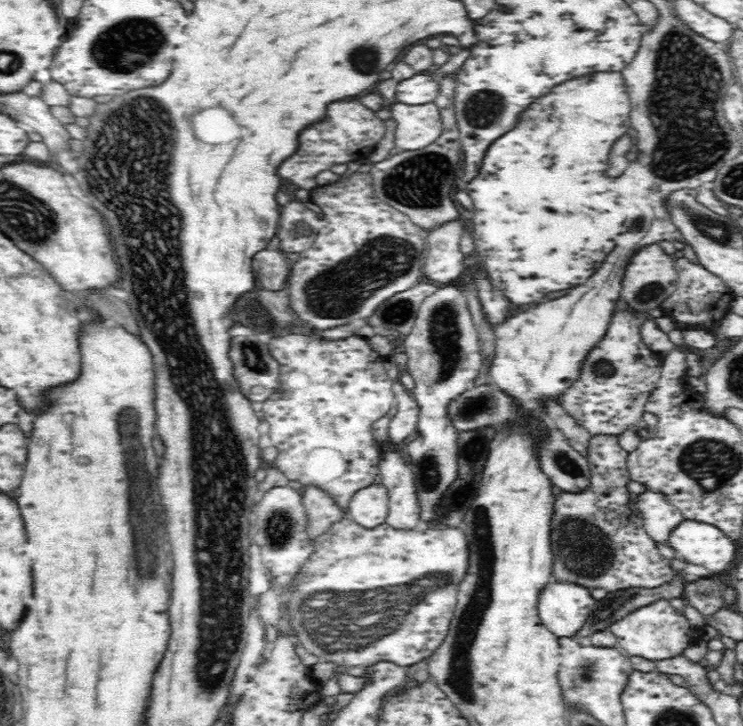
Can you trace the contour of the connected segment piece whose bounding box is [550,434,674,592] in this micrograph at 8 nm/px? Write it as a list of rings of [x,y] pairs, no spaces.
[[[612,434],[592,435],[587,445],[586,460],[590,465],[588,486],[582,492],[562,492],[552,498],[550,518],[550,549],[552,549],[552,576],[554,580],[577,583],[590,590],[604,589],[607,592],[638,587],[656,589],[670,583],[674,570],[664,558],[657,542],[646,533],[640,516],[632,518],[628,502],[632,497],[629,484],[632,482],[627,469],[628,452],[622,449],[620,436]]]

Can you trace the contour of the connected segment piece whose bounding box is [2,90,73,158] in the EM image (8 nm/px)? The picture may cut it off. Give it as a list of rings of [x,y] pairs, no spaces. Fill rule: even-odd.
[[[22,90],[18,92],[2,92],[3,102],[8,104],[16,116],[19,124],[26,129],[34,130],[42,136],[42,142],[52,152],[54,158],[56,151],[70,151],[70,133],[65,125],[52,115],[50,106],[42,100],[42,95],[27,96]]]

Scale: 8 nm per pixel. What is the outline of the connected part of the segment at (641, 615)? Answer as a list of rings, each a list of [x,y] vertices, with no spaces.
[[[658,598],[654,602],[638,607],[613,622],[609,628],[617,638],[617,644],[626,649],[632,657],[642,657],[647,661],[665,661],[684,654],[684,650],[702,639],[703,629],[690,626],[688,618],[676,613],[669,600]]]

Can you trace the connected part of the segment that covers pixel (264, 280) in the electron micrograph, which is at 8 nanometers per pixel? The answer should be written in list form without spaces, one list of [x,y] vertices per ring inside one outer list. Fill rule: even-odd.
[[[263,250],[254,256],[253,269],[259,276],[260,288],[270,292],[278,292],[286,289],[286,282],[291,271],[291,262],[285,258],[281,250]],[[268,276],[272,280],[268,280]]]

